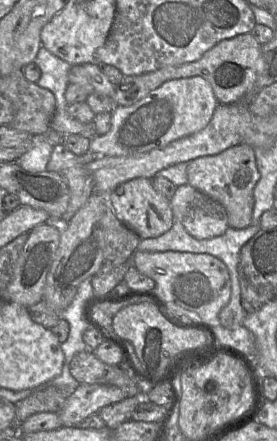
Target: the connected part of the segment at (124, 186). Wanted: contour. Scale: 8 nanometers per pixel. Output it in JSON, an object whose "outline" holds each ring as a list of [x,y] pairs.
{"outline":[[[135,178],[120,184],[108,194],[108,203],[116,217],[141,239],[156,238],[173,225],[170,199],[156,190],[149,178]]]}

